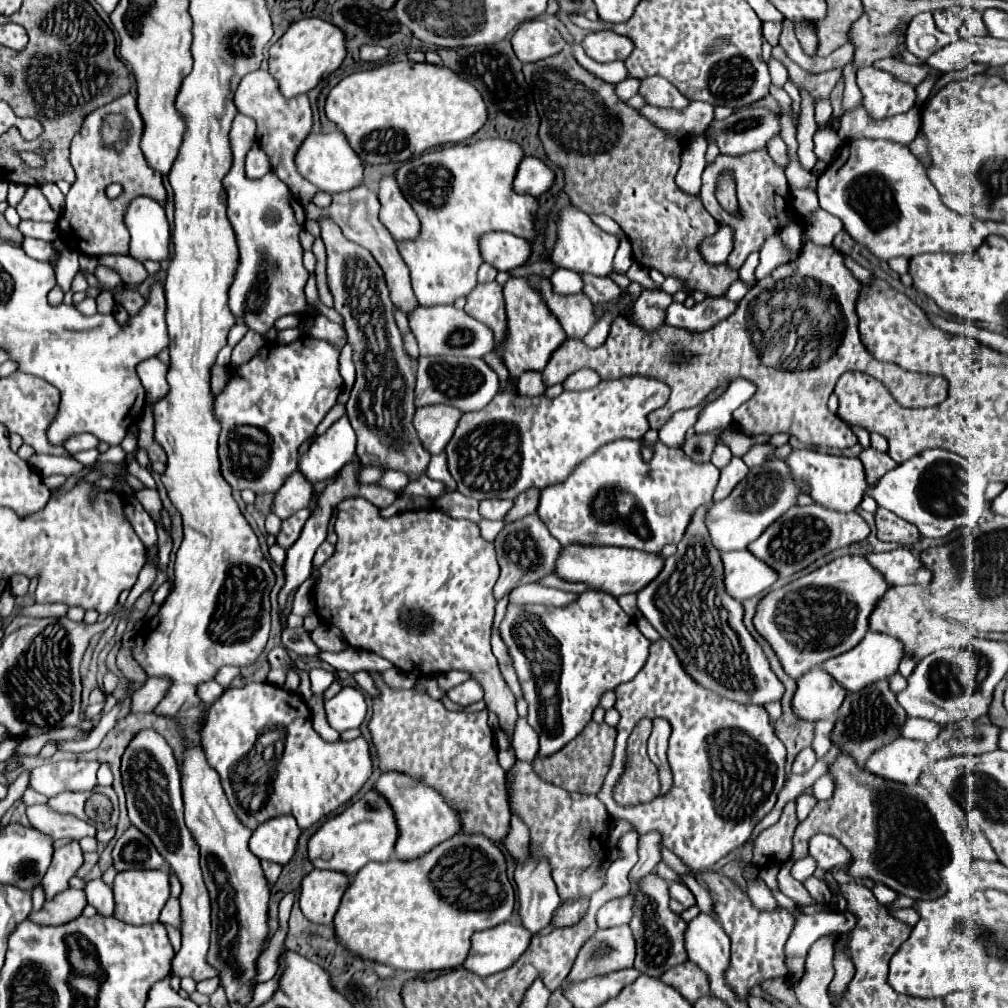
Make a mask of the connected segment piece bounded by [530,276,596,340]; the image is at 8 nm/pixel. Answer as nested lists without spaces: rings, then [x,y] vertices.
[[[532,276],[530,282],[536,284],[536,288],[540,288],[548,308],[556,314],[568,338],[580,340],[582,336],[588,334],[588,330],[596,322],[596,316],[592,312],[592,302],[586,294],[580,292],[574,296],[558,296],[552,292],[548,278]]]

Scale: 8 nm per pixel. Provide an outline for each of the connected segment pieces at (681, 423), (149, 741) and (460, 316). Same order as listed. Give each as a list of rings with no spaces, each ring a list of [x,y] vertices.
[[[702,406],[698,408],[690,408],[690,410],[680,410],[678,414],[672,416],[672,420],[668,420],[662,428],[660,428],[660,440],[666,446],[678,446],[684,440],[684,434],[688,428],[694,426],[698,412],[702,410]]]
[[[142,730],[128,744],[128,750],[122,758],[122,780],[128,798],[128,818],[132,826],[136,826],[142,834],[148,834],[150,842],[156,846],[156,850],[160,850],[160,856],[164,856],[164,860],[170,864],[182,884],[182,948],[172,960],[172,976],[192,978],[194,982],[212,978],[216,976],[216,970],[206,962],[206,952],[210,946],[210,898],[198,864],[198,846],[192,840],[182,816],[178,762],[172,756],[172,748],[158,732]]]
[[[418,306],[410,316],[408,316],[412,334],[418,342],[420,356],[470,356],[470,358],[480,358],[486,352],[492,352],[494,340],[492,340],[492,330],[484,326],[482,322],[474,320],[468,316],[464,310],[458,310],[454,306]]]

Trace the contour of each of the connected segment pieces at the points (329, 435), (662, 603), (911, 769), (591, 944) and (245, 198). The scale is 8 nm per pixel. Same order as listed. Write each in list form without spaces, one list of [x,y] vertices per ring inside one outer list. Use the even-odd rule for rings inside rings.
[[[346,416],[334,422],[314,444],[300,456],[298,470],[314,484],[338,474],[338,470],[352,460],[356,450],[356,434]]]
[[[706,506],[696,510],[684,538],[678,544],[678,552],[672,558],[666,558],[664,570],[660,570],[660,574],[648,586],[644,586],[644,590],[640,590],[640,594],[636,594],[638,608],[644,614],[644,618],[658,630],[660,638],[664,638],[672,644],[684,670],[700,686],[704,686],[706,690],[712,690],[714,694],[718,694],[722,698],[736,700],[736,682],[740,682],[740,688],[748,694],[750,704],[766,706],[770,702],[778,702],[780,696],[784,694],[784,686],[770,670],[768,660],[762,654],[762,648],[758,646],[758,642],[742,626],[742,604],[738,600],[730,598],[724,590],[720,552],[710,544],[708,530],[704,526],[704,512],[706,512]],[[726,626],[734,632],[734,640],[736,640],[734,644],[732,644],[732,638],[728,638],[728,634],[726,634]]]
[[[900,738],[874,752],[866,762],[866,770],[892,782],[916,784],[926,762],[928,756],[924,754],[924,742]]]
[[[630,926],[598,930],[580,950],[574,968],[566,982],[582,980],[612,970],[632,968],[636,954],[636,942],[632,938]]]
[[[238,114],[232,122],[230,144],[234,154],[234,164],[230,174],[224,178],[224,188],[228,194],[228,220],[236,234],[240,260],[228,290],[228,306],[232,314],[242,316],[258,334],[266,334],[268,328],[284,314],[310,314],[318,312],[308,304],[304,296],[304,286],[308,282],[308,270],[302,264],[302,246],[298,240],[304,228],[304,206],[292,198],[288,186],[280,182],[276,174],[266,174],[258,180],[250,180],[244,174],[244,158],[254,144],[256,122],[244,114]]]

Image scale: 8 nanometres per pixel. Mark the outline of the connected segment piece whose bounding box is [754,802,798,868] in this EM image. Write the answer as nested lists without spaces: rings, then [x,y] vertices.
[[[788,802],[782,810],[780,820],[762,830],[754,842],[754,866],[764,868],[772,866],[778,860],[786,860],[792,852],[792,836],[798,826],[796,820],[796,802]]]

